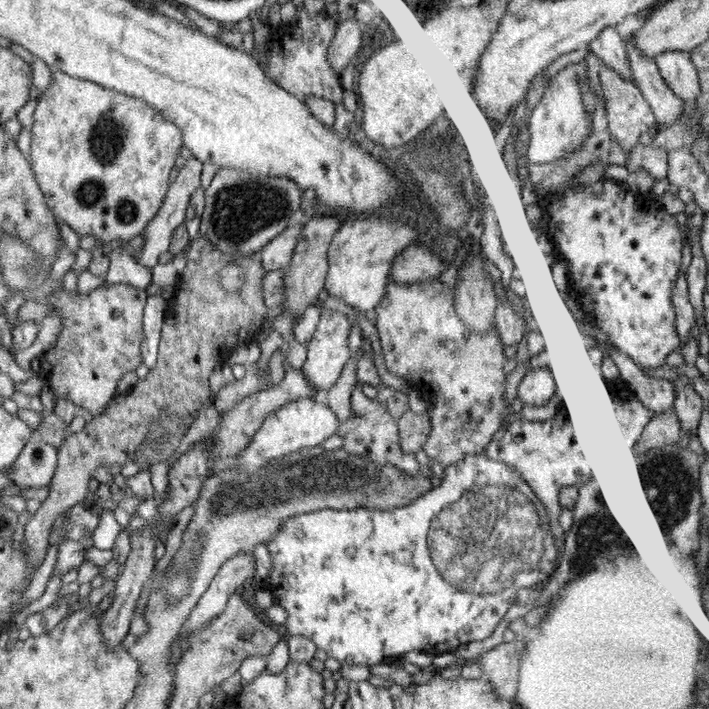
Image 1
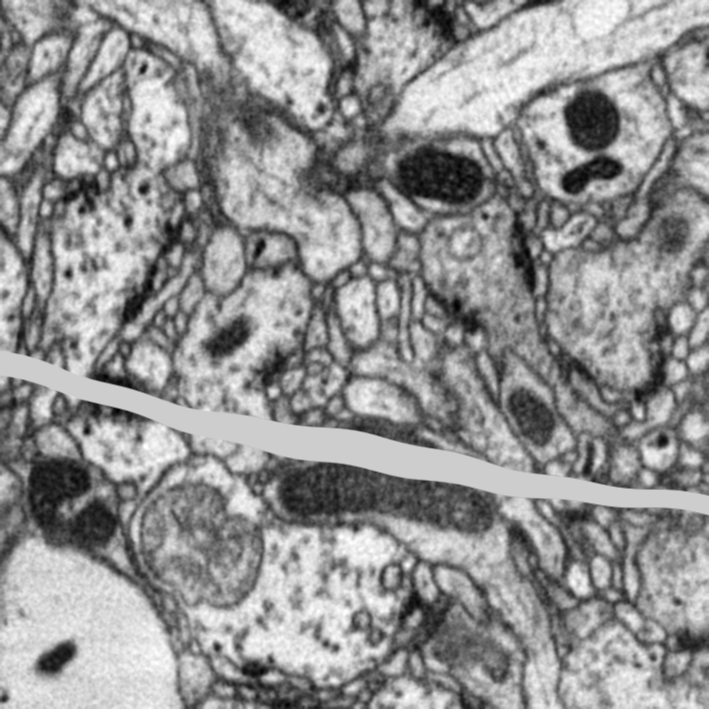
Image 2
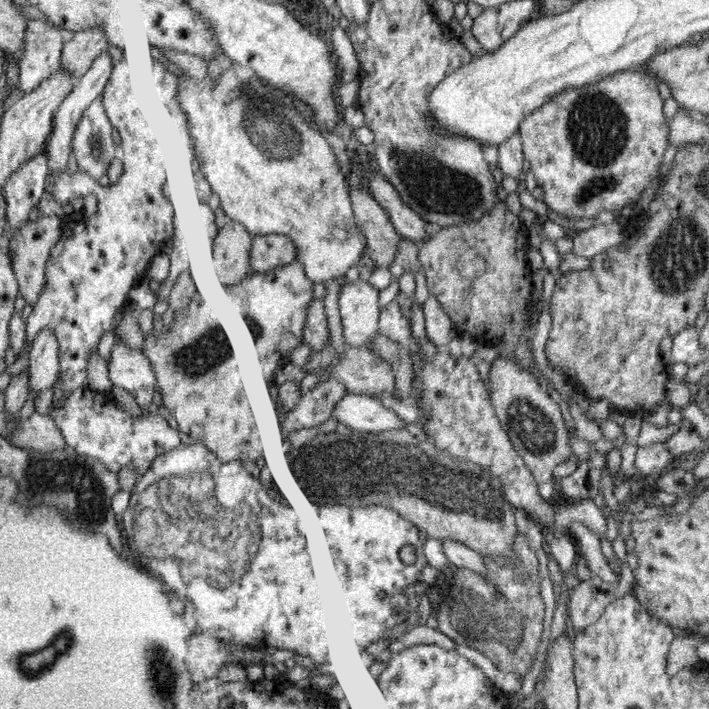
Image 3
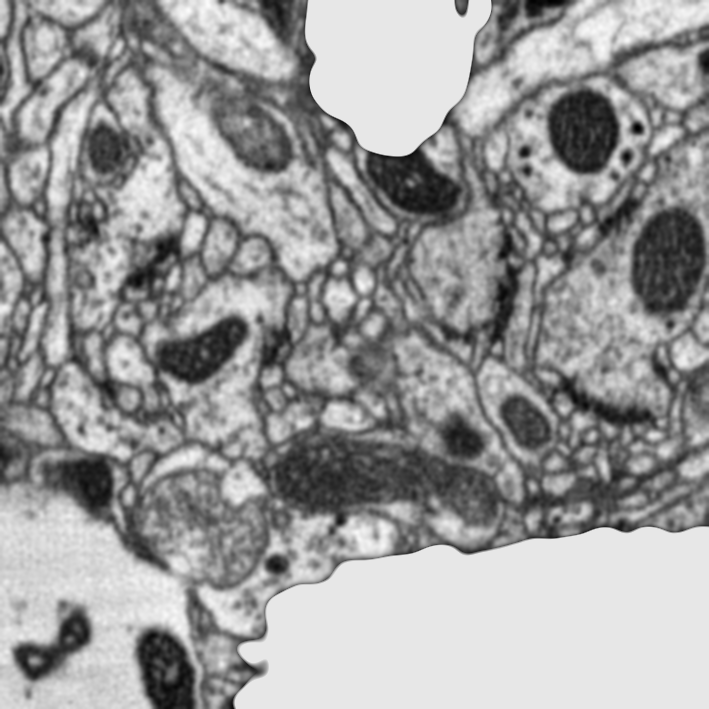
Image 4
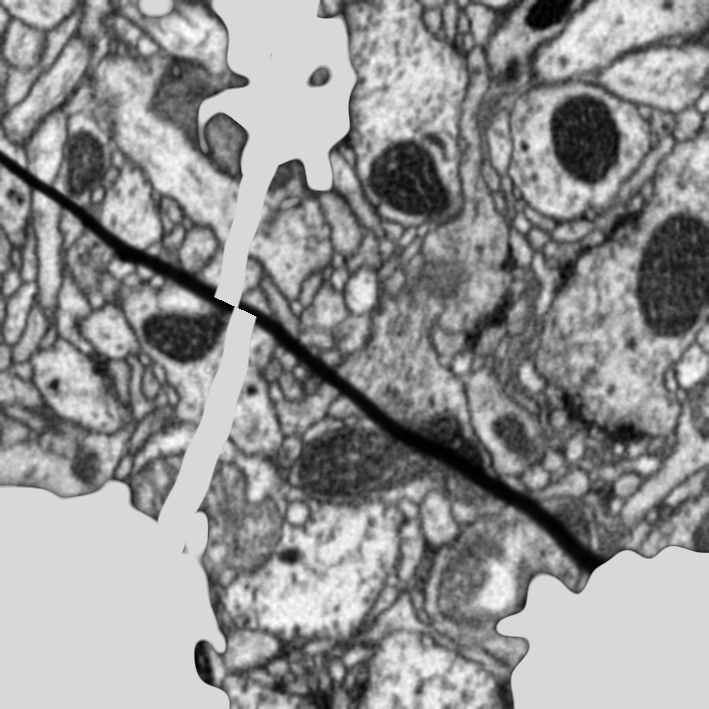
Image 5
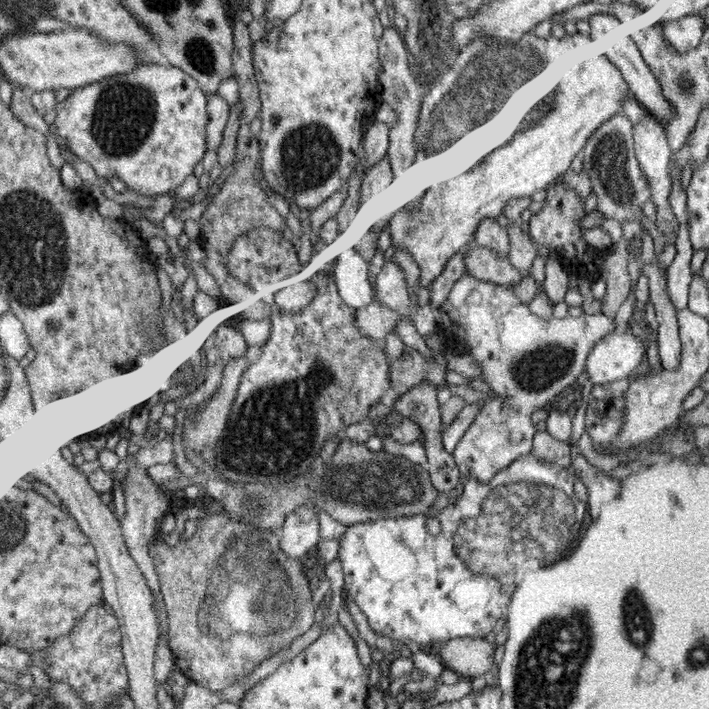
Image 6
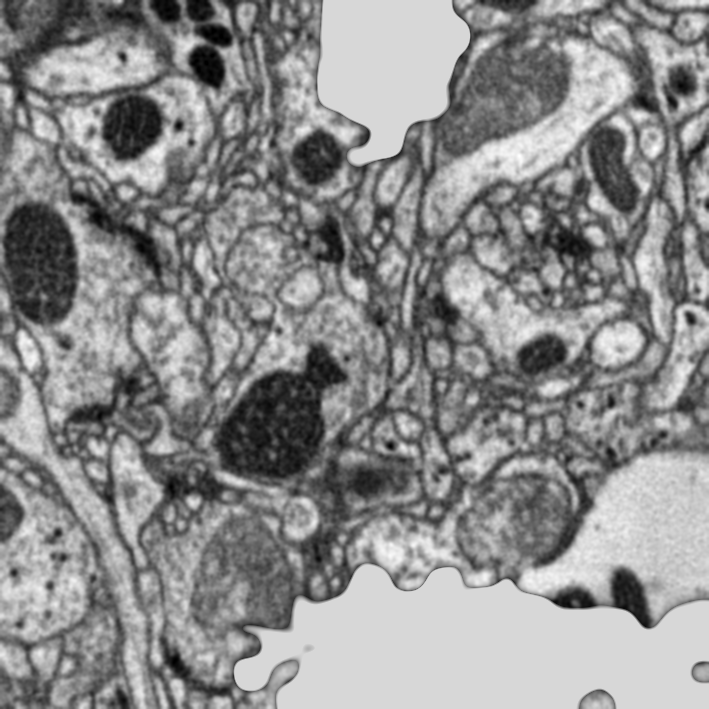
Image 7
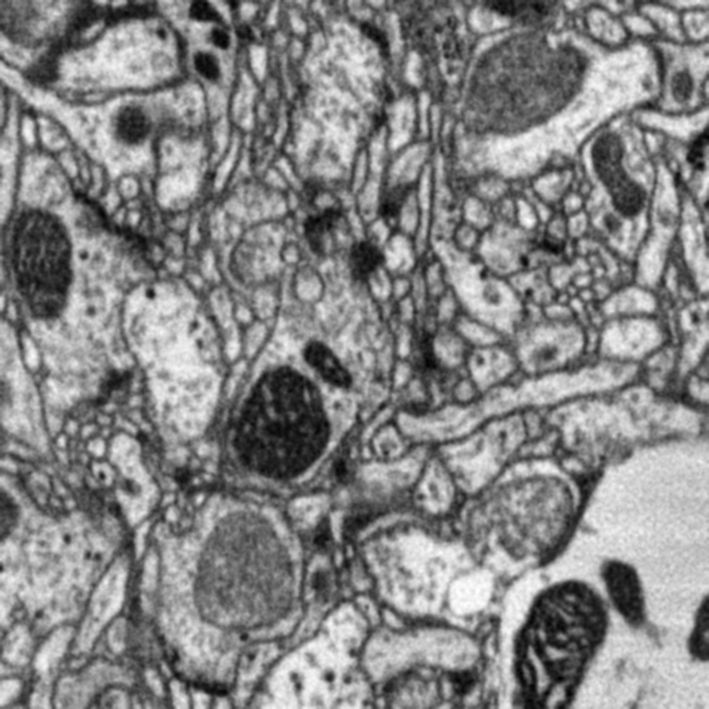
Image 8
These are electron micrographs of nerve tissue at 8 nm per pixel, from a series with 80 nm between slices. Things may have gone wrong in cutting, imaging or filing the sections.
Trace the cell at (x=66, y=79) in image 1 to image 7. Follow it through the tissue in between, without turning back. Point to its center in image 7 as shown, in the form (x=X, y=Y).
(x=131, y=136)

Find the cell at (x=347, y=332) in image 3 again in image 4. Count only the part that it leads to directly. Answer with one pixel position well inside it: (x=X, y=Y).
(x=337, y=297)

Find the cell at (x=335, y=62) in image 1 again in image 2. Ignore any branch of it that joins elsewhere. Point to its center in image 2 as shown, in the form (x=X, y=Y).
(x=346, y=9)

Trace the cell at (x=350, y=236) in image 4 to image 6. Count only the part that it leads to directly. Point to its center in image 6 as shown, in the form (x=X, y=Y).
(x=379, y=181)

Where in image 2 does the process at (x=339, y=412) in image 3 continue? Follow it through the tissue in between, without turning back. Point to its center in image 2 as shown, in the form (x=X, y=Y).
(x=371, y=399)

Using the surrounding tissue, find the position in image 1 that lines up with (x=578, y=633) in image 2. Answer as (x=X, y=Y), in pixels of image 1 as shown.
(x=112, y=625)

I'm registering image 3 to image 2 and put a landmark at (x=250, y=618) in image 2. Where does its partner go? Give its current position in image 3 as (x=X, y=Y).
(x=250, y=595)

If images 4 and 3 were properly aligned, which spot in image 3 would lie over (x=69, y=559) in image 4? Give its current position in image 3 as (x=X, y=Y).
(x=60, y=561)

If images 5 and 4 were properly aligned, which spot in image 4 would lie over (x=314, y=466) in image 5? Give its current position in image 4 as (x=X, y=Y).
(x=297, y=476)

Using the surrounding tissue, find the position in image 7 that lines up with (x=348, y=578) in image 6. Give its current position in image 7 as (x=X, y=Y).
(x=344, y=572)

